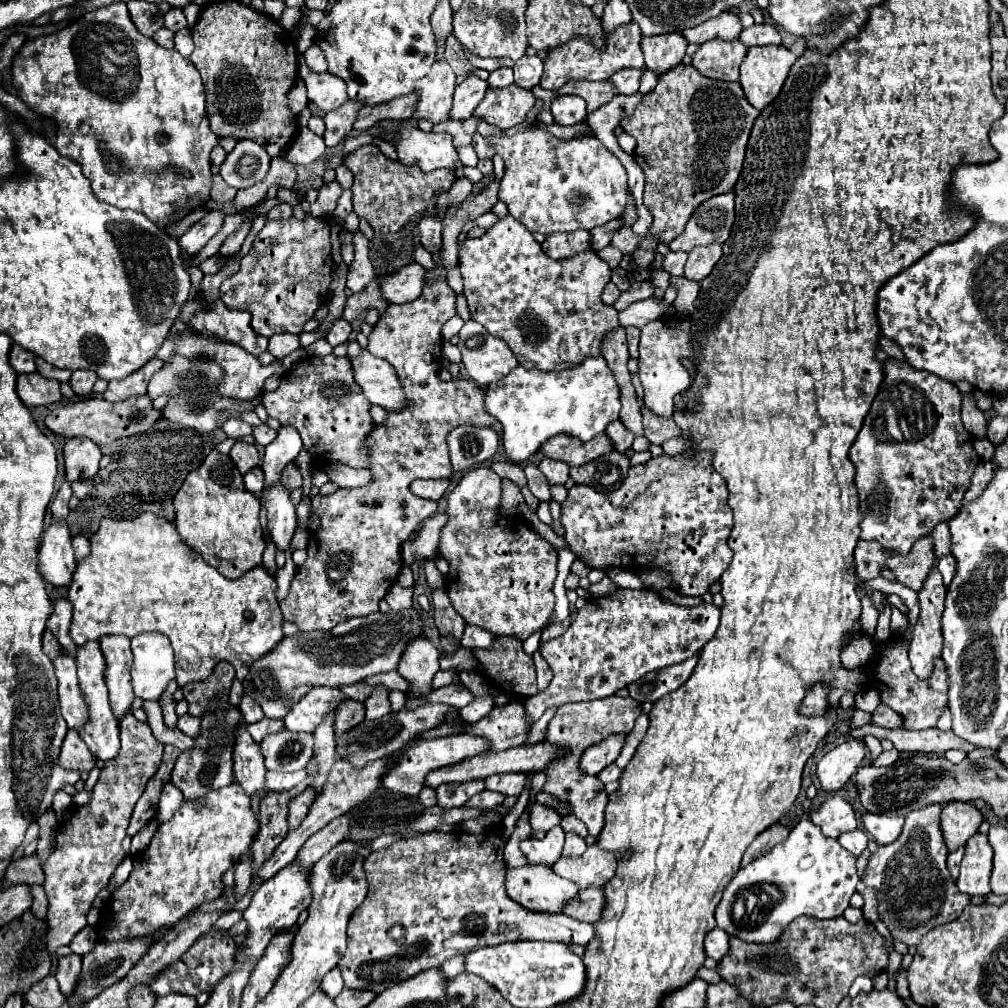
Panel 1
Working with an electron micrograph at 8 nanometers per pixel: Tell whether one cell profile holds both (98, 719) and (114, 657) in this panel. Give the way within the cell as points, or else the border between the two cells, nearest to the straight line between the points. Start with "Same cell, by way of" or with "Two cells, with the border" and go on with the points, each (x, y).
Two cells, with the border (99, 641), (106, 664), (106, 685), (109, 691), (109, 700), (115, 713), (115, 718), (119, 722)

